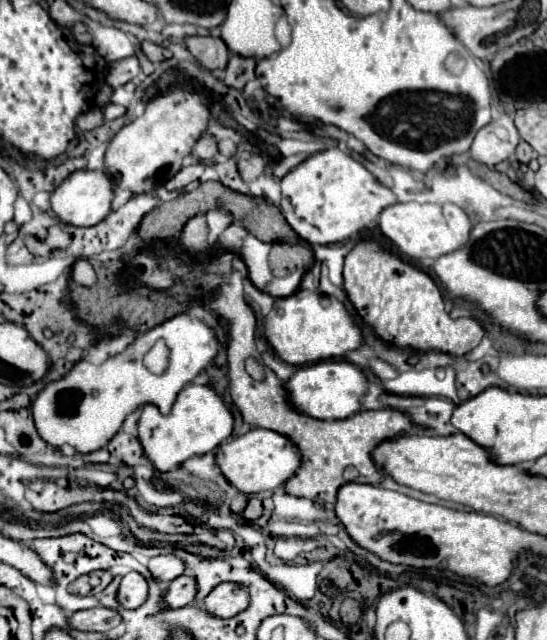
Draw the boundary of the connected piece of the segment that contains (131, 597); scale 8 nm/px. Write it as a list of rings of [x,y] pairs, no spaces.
[[[128,572],[120,582],[116,598],[122,608],[134,610],[146,600],[146,596],[148,596],[148,584],[146,584],[144,576],[138,572]]]

